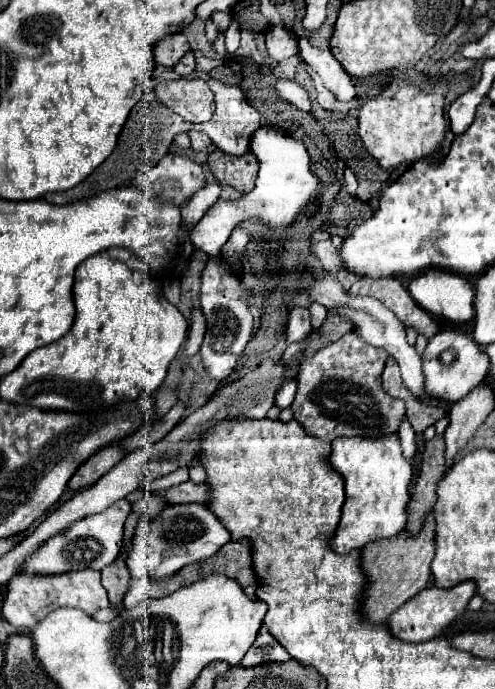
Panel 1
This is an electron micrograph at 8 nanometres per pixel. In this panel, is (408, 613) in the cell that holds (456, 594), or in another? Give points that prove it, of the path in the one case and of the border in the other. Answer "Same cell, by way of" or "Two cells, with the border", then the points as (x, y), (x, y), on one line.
Same cell, by way of (430, 596)

